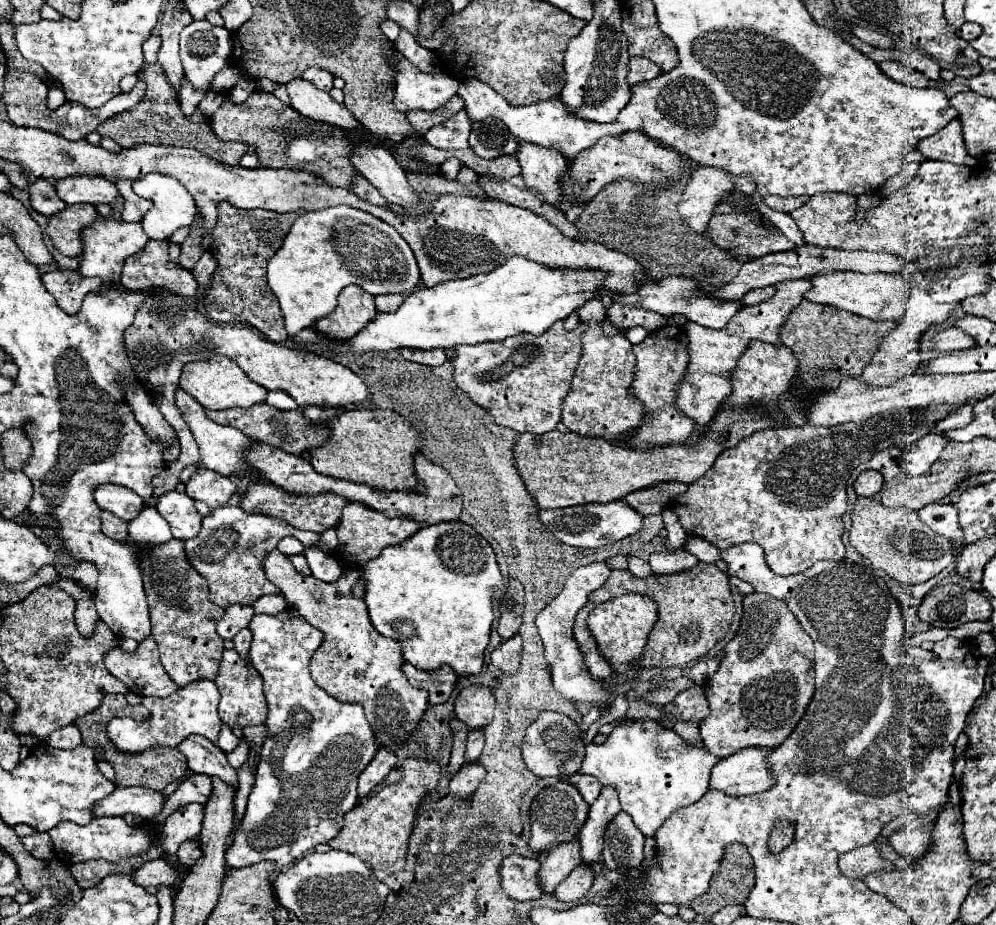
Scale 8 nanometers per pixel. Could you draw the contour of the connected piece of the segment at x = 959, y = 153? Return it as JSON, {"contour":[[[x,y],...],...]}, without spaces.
{"contour":[[[952,120],[948,126],[938,130],[934,136],[920,140],[918,150],[928,160],[952,162],[952,164],[962,164],[962,166],[976,166],[978,164],[978,160],[970,158],[970,154],[964,148],[960,120]]]}

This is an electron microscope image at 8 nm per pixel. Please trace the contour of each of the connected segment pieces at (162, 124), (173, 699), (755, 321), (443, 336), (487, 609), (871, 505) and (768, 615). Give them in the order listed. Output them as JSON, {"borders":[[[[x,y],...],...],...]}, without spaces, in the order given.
{"borders":[[[[142,64],[138,78],[146,82],[146,92],[138,106],[120,112],[112,116],[110,120],[102,122],[98,126],[100,136],[108,136],[114,142],[120,144],[120,148],[132,148],[134,144],[162,144],[162,146],[184,146],[194,148],[210,158],[216,158],[220,162],[240,166],[240,158],[248,152],[248,144],[244,142],[224,142],[220,140],[210,126],[210,118],[202,112],[194,112],[192,116],[186,116],[180,108],[178,96],[174,96],[174,90],[170,84],[166,84],[166,76],[162,76],[162,68],[158,64]]],[[[196,680],[188,684],[186,688],[180,688],[178,692],[174,692],[174,696],[142,698],[141,704],[150,711],[152,718],[142,724],[138,724],[132,718],[114,718],[108,724],[108,736],[110,740],[116,738],[118,742],[114,740],[114,744],[124,752],[142,752],[144,748],[150,748],[156,744],[178,746],[180,740],[184,740],[190,734],[200,734],[216,742],[220,726],[222,726],[222,720],[218,716],[218,700],[220,700],[220,694],[212,680]]],[[[798,278],[798,280],[778,282],[774,288],[776,292],[770,300],[740,308],[736,316],[730,320],[730,324],[726,324],[726,328],[722,330],[698,326],[695,322],[684,324],[686,336],[690,340],[690,364],[686,378],[678,386],[676,406],[686,416],[690,416],[698,426],[708,426],[718,414],[722,402],[730,396],[732,368],[736,368],[738,356],[742,356],[742,352],[750,346],[750,342],[760,340],[768,344],[780,344],[780,330],[788,320],[788,314],[802,302],[804,294],[812,288],[812,282],[808,278]]],[[[510,256],[502,266],[494,268],[488,274],[476,274],[464,280],[442,282],[434,288],[418,288],[412,296],[406,296],[398,312],[394,314],[376,314],[372,322],[366,324],[362,332],[358,332],[352,340],[336,342],[344,344],[356,352],[368,350],[394,350],[394,348],[454,348],[460,344],[482,344],[482,342],[500,342],[508,336],[516,336],[522,332],[542,334],[554,322],[566,320],[572,312],[582,308],[586,300],[592,300],[602,290],[606,274],[600,270],[580,270],[580,268],[550,268],[538,264],[534,260],[526,260],[524,256]]],[[[438,522],[438,524],[432,524],[432,526],[424,526],[420,528],[414,536],[406,538],[402,544],[396,544],[396,546],[388,546],[380,552],[378,558],[374,560],[368,560],[364,564],[364,568],[360,568],[362,572],[362,578],[366,582],[366,592],[364,592],[364,602],[368,606],[368,614],[370,614],[370,622],[372,626],[382,634],[382,636],[388,636],[392,640],[398,640],[400,646],[404,648],[404,660],[410,662],[412,666],[420,668],[420,670],[436,670],[440,668],[442,664],[450,664],[454,668],[456,674],[478,674],[482,670],[482,664],[484,664],[484,650],[488,646],[488,638],[490,638],[490,628],[492,628],[492,622],[494,622],[494,612],[492,612],[492,594],[496,588],[502,586],[502,574],[498,570],[498,564],[496,564],[496,556],[494,556],[494,550],[490,548],[490,544],[468,524],[464,522]]],[[[874,498],[856,500],[852,510],[850,544],[868,558],[874,568],[884,570],[890,578],[896,578],[902,584],[926,582],[946,570],[956,558],[952,542],[922,524],[922,520],[918,520],[918,512],[906,508],[886,508]]],[[[758,594],[744,598],[744,614],[738,634],[728,642],[726,656],[718,672],[704,684],[706,698],[710,702],[710,716],[700,724],[700,736],[710,754],[726,758],[740,748],[780,746],[792,732],[792,728],[804,716],[814,694],[814,644],[802,630],[796,616],[788,606],[770,594]]]]}

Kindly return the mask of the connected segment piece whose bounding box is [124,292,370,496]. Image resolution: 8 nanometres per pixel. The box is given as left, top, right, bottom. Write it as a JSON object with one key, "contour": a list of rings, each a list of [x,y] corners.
{"contour":[[[154,294],[148,296],[138,308],[134,322],[124,332],[126,342],[126,354],[128,360],[138,376],[138,380],[148,386],[156,396],[156,406],[160,408],[166,422],[174,428],[174,432],[180,438],[180,458],[172,464],[168,464],[162,472],[162,476],[154,478],[154,496],[162,496],[166,490],[174,490],[178,484],[180,472],[190,466],[198,464],[200,454],[196,448],[196,442],[192,434],[188,432],[186,422],[182,420],[180,410],[174,406],[174,394],[178,388],[178,378],[182,374],[182,368],[188,362],[194,360],[210,360],[212,354],[228,356],[236,360],[236,364],[248,374],[248,378],[266,390],[284,390],[288,392],[298,406],[328,406],[328,408],[340,408],[348,404],[360,404],[366,398],[370,398],[370,392],[366,384],[346,366],[312,354],[304,350],[292,350],[282,344],[276,344],[264,336],[260,336],[256,330],[250,330],[248,326],[220,326],[210,322],[202,312],[186,306],[186,302],[176,294]]]}

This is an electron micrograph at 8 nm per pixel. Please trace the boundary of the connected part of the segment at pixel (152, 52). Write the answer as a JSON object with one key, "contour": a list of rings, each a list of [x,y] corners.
{"contour":[[[150,36],[150,38],[148,38],[144,44],[142,44],[146,62],[156,62],[156,54],[158,54],[158,48],[160,48],[160,44],[162,44],[160,36]]]}

